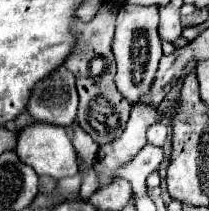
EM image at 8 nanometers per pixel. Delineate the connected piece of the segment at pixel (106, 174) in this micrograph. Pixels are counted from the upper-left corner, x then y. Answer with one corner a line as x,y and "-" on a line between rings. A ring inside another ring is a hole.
139,104
133,106
131,118
127,122
123,136
99,148
99,154
93,166
101,174
101,186
113,180
113,170
117,170
119,166
127,164
137,156
137,152
147,144
147,138
145,138
147,128
155,122
159,122
159,112
155,108
145,108

